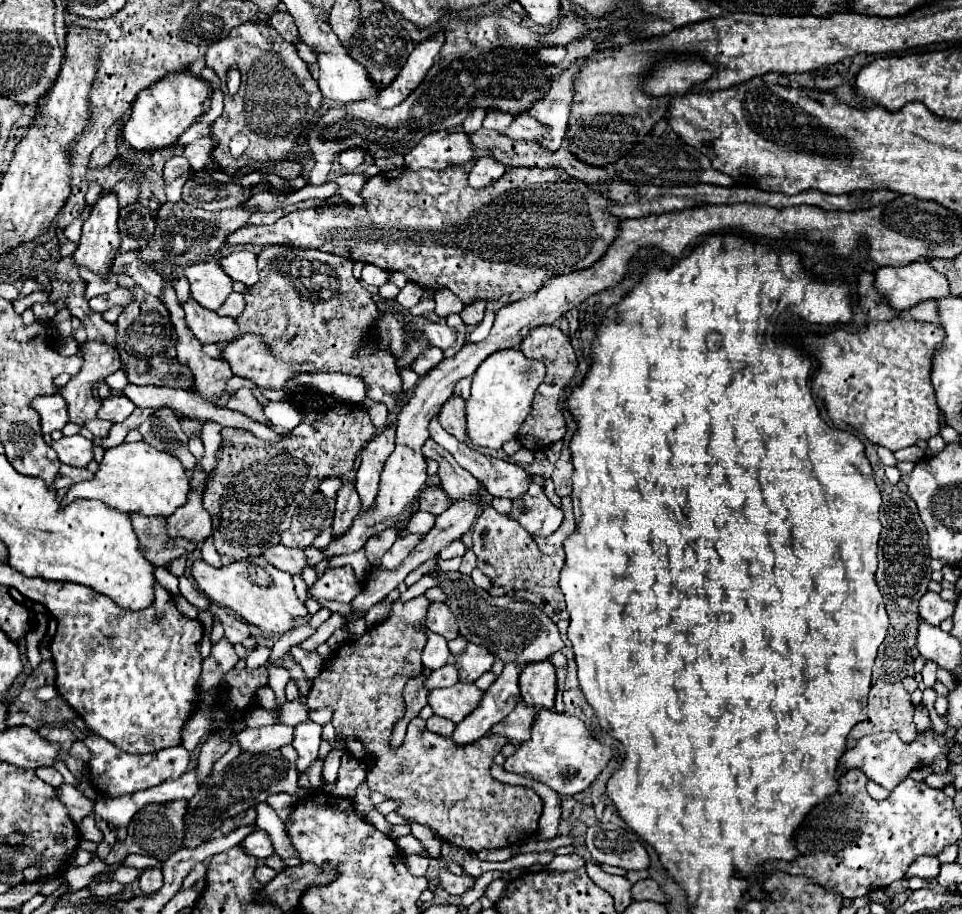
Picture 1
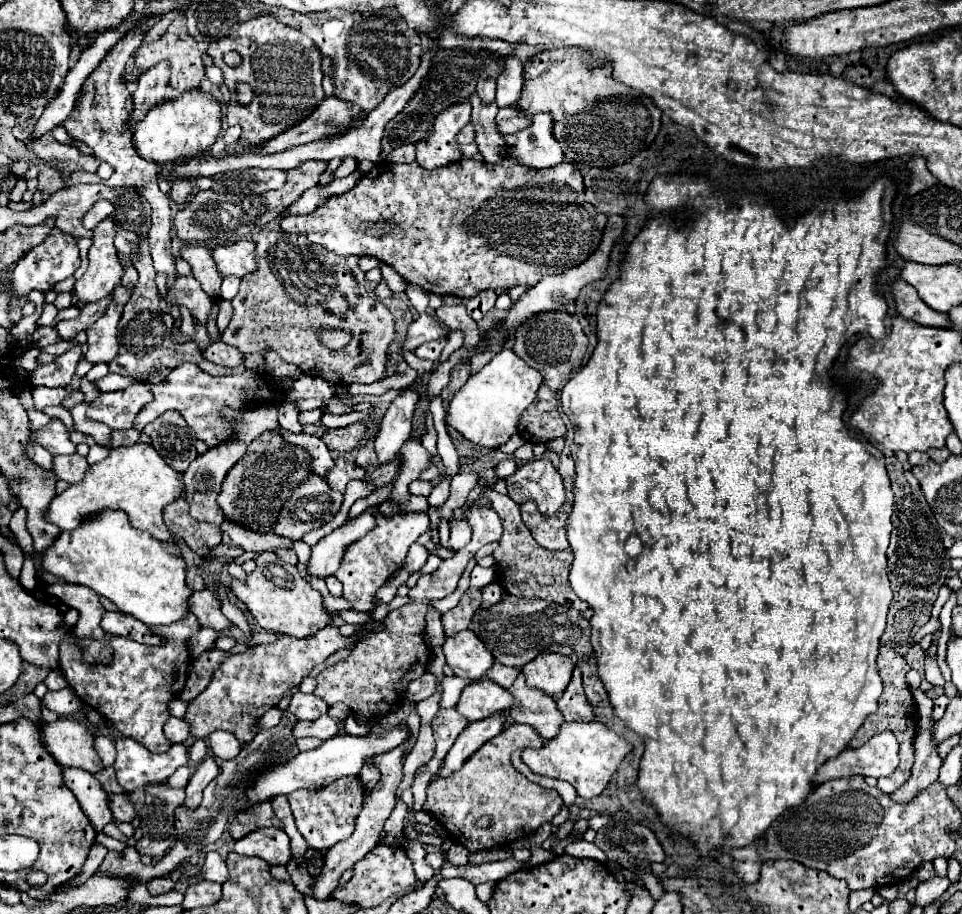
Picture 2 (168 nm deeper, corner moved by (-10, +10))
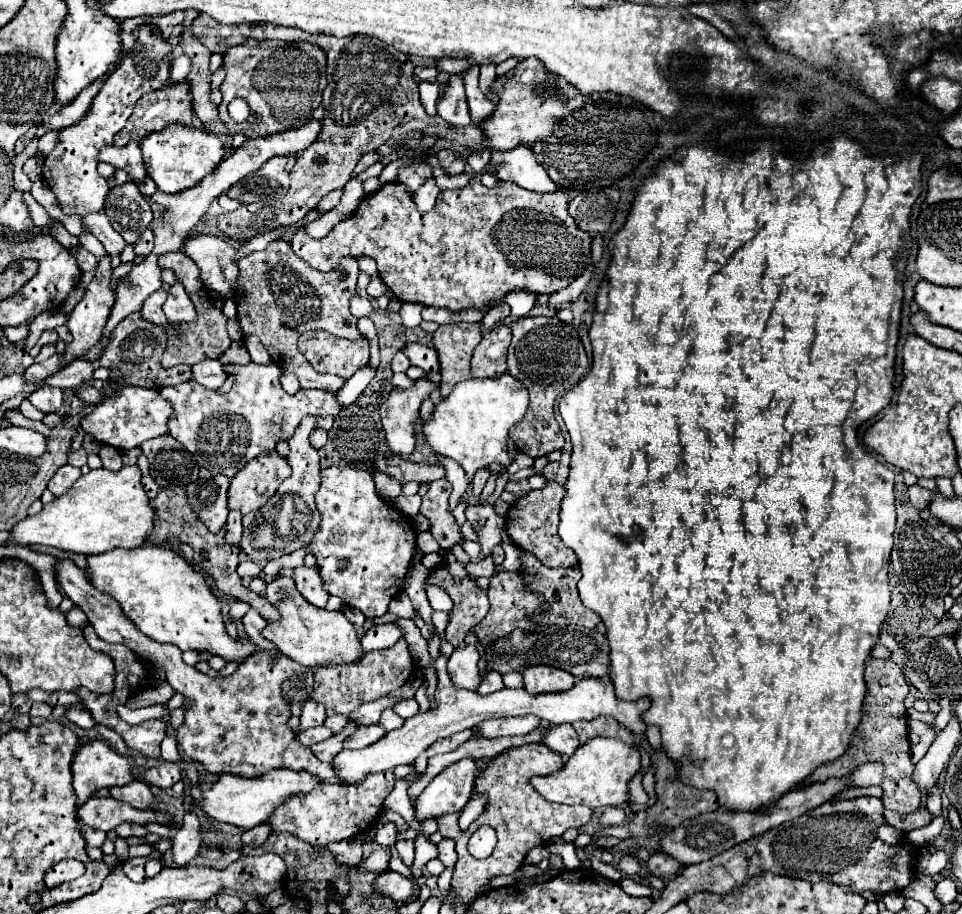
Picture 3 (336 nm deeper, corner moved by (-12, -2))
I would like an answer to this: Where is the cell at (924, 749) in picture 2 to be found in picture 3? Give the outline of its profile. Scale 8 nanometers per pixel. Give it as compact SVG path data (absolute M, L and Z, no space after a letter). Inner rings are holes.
M924 808L924 810L916 810L914 814L906 814L906 816L900 816L892 810L884 810L884 820L894 826L896 830L900 832L910 832L910 830L916 830L916 828L922 828L926 824L930 824L932 820L932 814Z

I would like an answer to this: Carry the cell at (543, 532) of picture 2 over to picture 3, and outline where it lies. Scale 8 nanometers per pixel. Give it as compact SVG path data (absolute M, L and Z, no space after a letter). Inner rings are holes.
M550 480L544 488L532 490L528 492L528 496L518 498L506 514L506 530L510 540L518 548L532 552L548 568L572 568L578 564L576 554L568 546L564 546L564 542L558 536L558 512L562 498L564 498L564 486Z

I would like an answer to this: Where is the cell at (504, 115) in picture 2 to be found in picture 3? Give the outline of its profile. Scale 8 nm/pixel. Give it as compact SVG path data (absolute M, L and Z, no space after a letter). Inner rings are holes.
M198 14L198 18L192 22L192 32L210 52L220 52L220 54L224 54L228 46L244 44L248 38L256 38L256 40L278 38L278 40L292 40L292 42L310 40L312 44L318 44L328 56L328 70L326 70L328 86L322 94L324 128L320 130L316 144L310 144L296 160L290 172L290 190L280 200L258 200L220 216L218 220L220 230L224 232L226 238L234 242L242 242L248 240L250 236L272 232L278 226L288 226L302 220L320 202L322 196L326 196L336 188L346 186L346 182L352 178L358 158L364 152L378 150L390 138L398 140L404 138L406 132L422 130L424 134L442 138L448 144L458 142L472 150L476 150L478 144L482 144L484 134L474 124L468 124L464 128L452 128L438 116L428 116L418 96L418 84L414 82L414 64L408 60L406 54L398 52L396 48L390 48L388 44L376 38L366 38L366 36L336 38L328 34L312 36L308 32L300 32L298 28L284 28L274 24L226 26L204 14ZM318 156L326 160L324 166L316 162Z

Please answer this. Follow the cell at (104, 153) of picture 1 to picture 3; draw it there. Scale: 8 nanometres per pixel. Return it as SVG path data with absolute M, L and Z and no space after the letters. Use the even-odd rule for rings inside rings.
M178 56L172 64L172 72L170 72L170 80L168 84L178 84L178 82L184 82L188 72L190 72L190 66L192 62L188 60L188 56Z

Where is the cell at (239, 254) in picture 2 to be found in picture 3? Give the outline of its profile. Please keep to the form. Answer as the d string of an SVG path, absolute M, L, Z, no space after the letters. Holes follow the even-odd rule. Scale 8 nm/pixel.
M196 234L184 242L182 252L196 262L200 268L200 280L206 288L220 292L226 298L234 294L238 264L234 262L234 248L226 240Z

